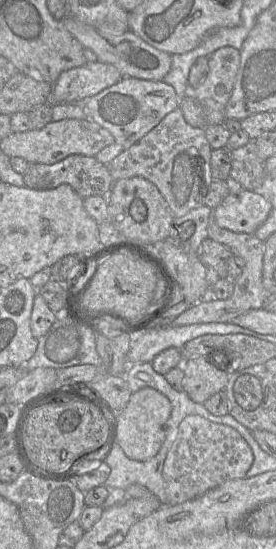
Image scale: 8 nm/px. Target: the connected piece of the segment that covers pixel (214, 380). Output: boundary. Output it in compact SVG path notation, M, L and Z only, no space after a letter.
M192 356L182 363L183 391L197 403L204 403L225 389L230 373L217 368L204 356Z

